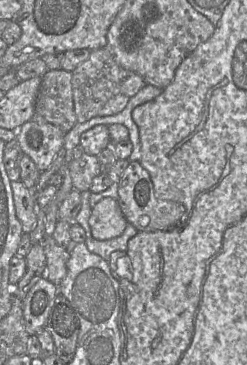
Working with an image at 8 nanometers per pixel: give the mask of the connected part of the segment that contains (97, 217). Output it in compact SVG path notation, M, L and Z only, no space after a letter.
M111 197L101 199L91 209L89 226L92 236L97 240L109 240L122 235L127 224L119 202Z

